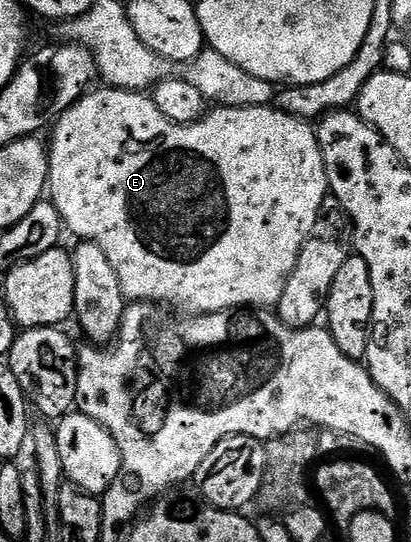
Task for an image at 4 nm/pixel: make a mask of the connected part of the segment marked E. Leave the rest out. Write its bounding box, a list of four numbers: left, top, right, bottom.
[47,86,330,313]

